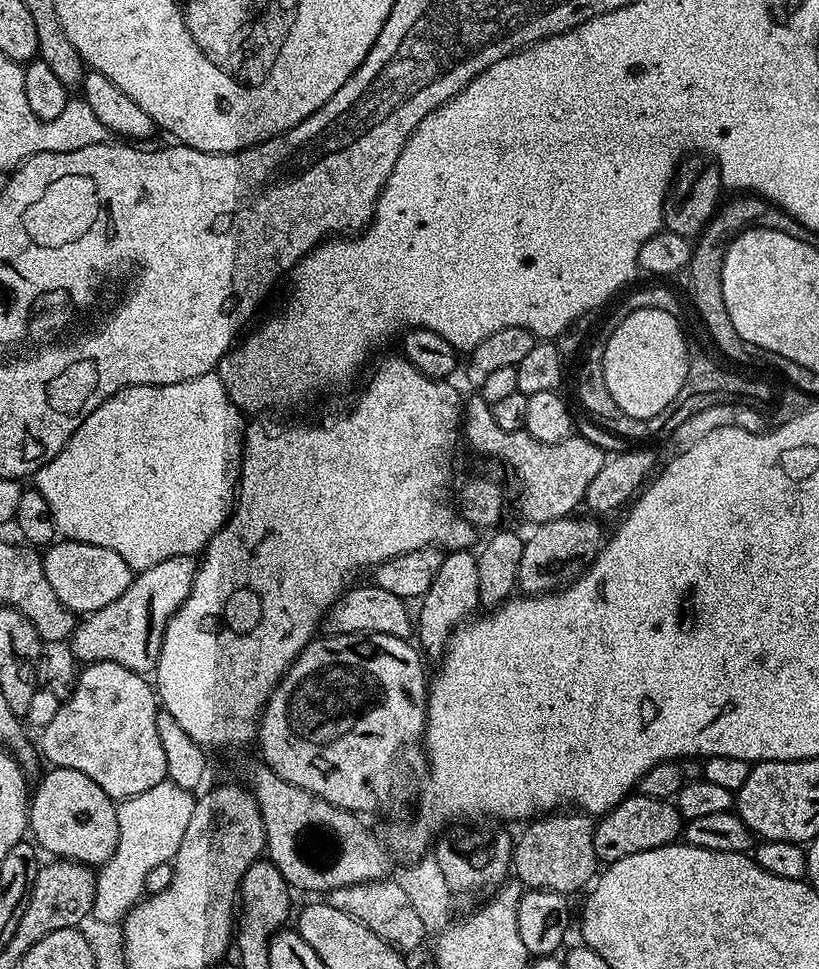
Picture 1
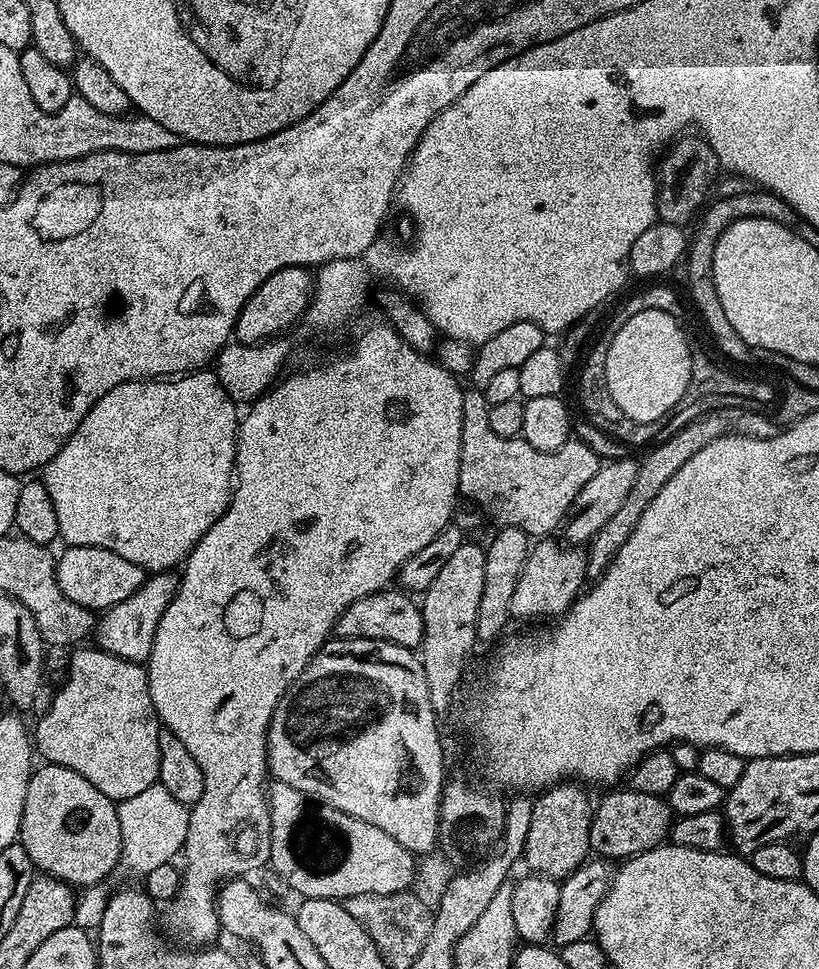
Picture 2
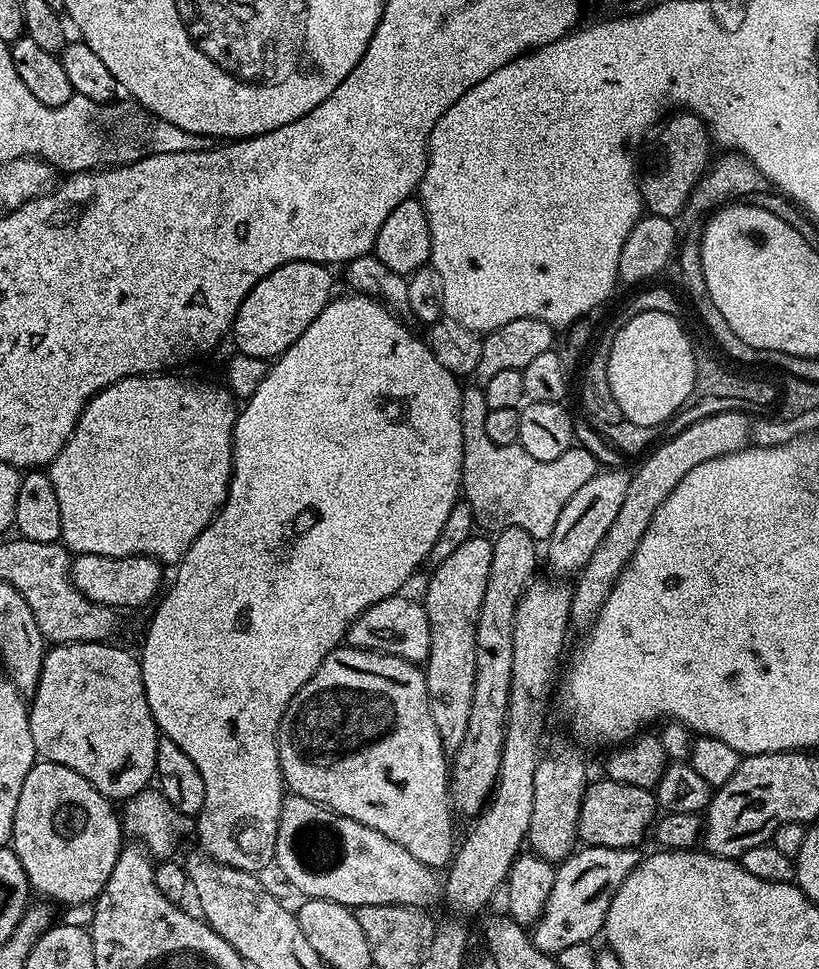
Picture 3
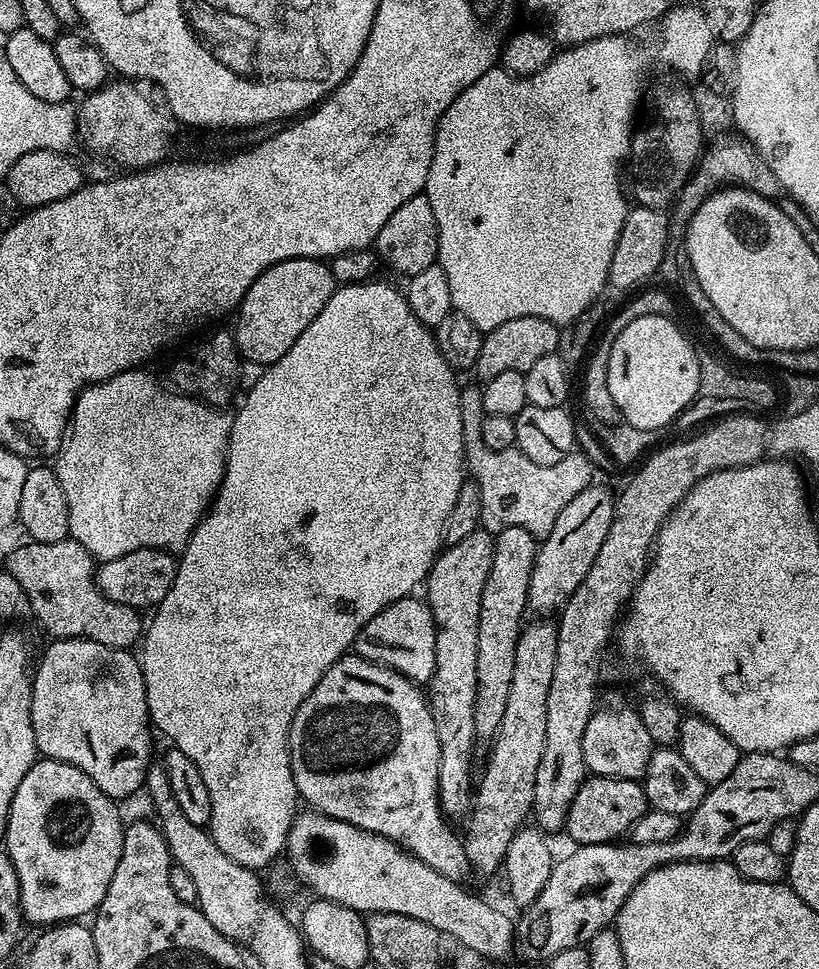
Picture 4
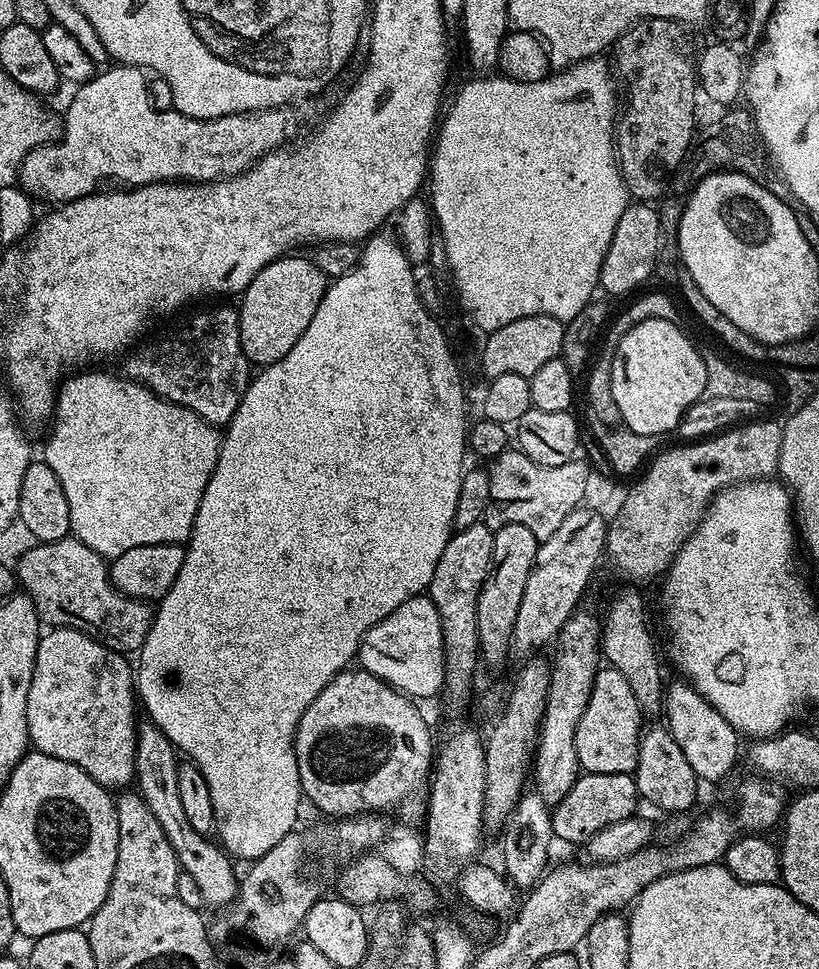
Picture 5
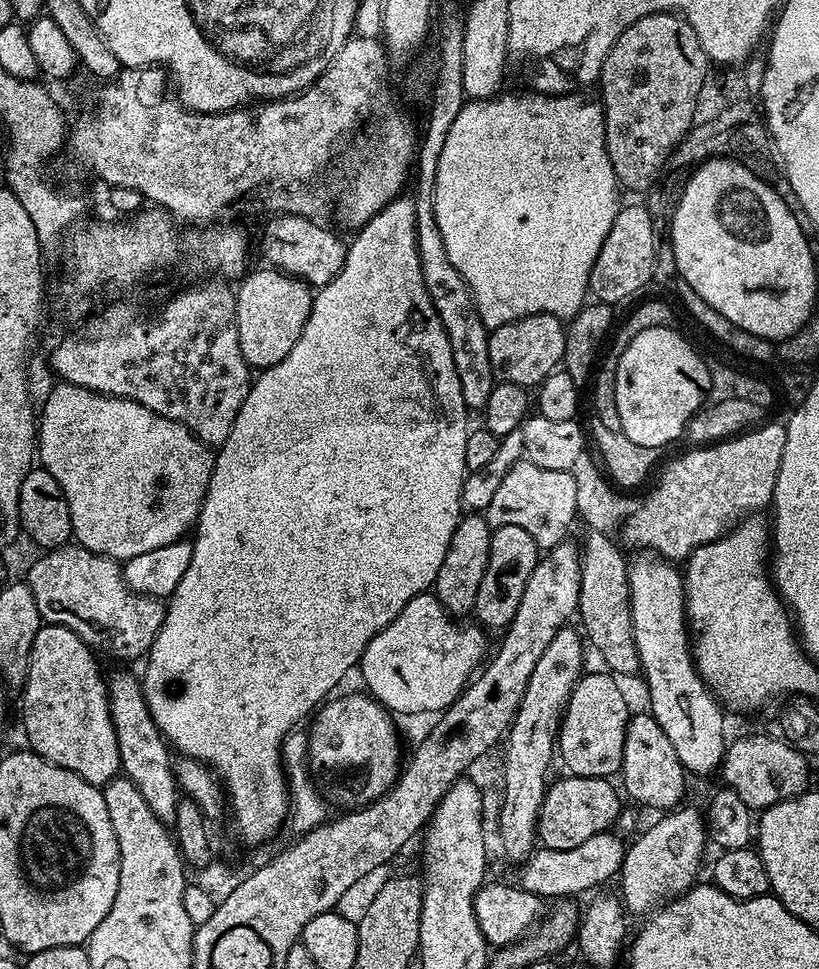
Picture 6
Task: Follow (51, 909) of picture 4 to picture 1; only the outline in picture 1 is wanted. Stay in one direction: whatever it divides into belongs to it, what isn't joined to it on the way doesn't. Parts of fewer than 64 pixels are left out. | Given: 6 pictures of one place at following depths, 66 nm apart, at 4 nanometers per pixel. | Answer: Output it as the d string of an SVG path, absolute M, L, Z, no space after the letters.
M55 766L47 769L49 772L40 780L40 785L35 785L30 796L28 806L28 826L30 836L41 849L49 852L49 857L61 860L79 860L80 863L89 866L104 865L114 854L118 845L118 814L116 813L117 801L98 786L86 774L69 768L57 768Z

